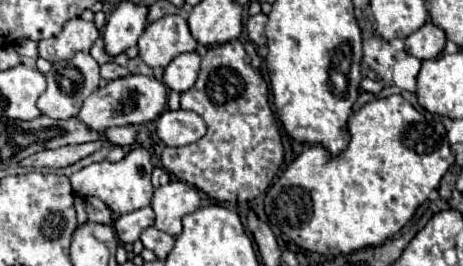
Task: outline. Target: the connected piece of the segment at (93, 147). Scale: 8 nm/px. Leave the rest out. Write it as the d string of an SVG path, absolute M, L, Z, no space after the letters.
M99 137L97 141L89 141L89 143L81 143L81 145L65 145L65 147L59 147L59 149L53 149L53 151L41 151L37 155L31 155L27 159L21 161L23 167L67 167L67 165L73 165L77 163L79 159L95 153L97 149L109 145L109 141L105 137Z

